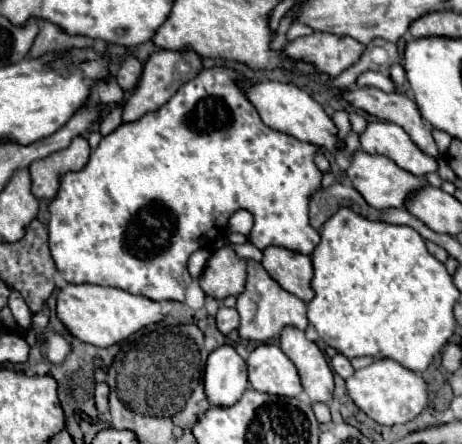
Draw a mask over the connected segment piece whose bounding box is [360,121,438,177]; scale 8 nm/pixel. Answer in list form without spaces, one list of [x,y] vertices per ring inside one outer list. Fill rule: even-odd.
[[[374,121],[360,135],[360,145],[366,153],[384,155],[416,177],[438,171],[438,159],[422,153],[400,125]]]

